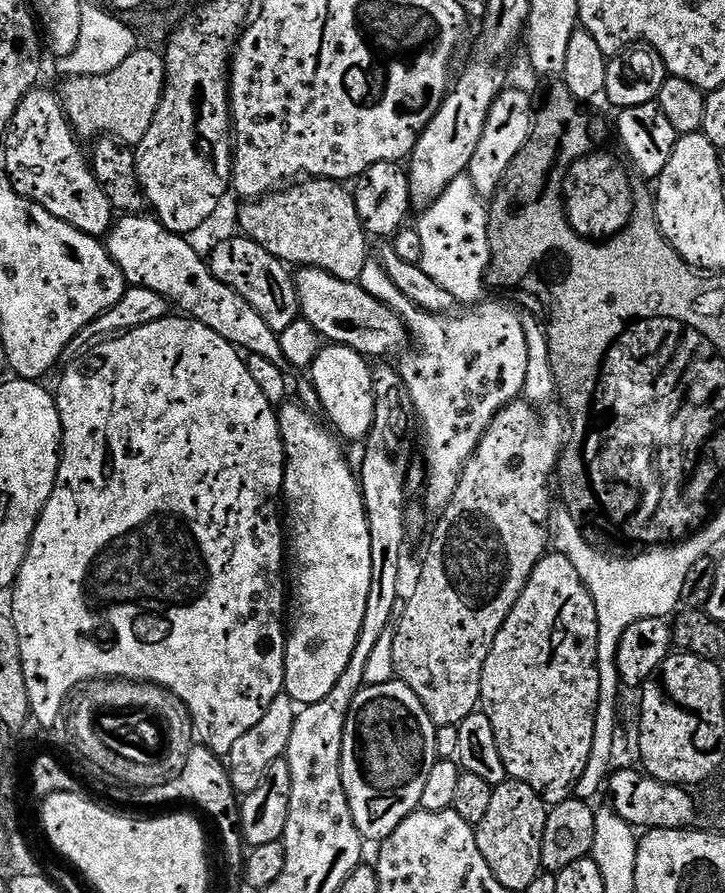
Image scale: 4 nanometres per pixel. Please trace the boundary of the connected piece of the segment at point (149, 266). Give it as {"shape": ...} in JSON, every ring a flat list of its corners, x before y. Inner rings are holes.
{"shape":[[124,214,112,225,112,231,106,237,106,247,112,259,123,269,125,277,133,285,149,288,167,297,176,304,181,313,193,320,201,320,226,338,237,348,253,356,261,356,270,362,283,365,284,348,280,345,280,336,271,320,236,291,230,284,223,284,214,275,209,261,196,253,191,239,181,233,171,232,155,215]]}

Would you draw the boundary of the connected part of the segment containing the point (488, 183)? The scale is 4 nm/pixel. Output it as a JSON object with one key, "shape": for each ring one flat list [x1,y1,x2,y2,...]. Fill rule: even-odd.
{"shape":[[518,86,507,87,490,110,485,134,468,171,477,195,482,198,493,197,499,191,499,184,505,179,518,153,529,143,528,136,531,137,537,111,529,94,524,91,526,90]]}

